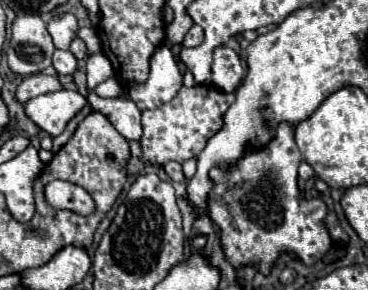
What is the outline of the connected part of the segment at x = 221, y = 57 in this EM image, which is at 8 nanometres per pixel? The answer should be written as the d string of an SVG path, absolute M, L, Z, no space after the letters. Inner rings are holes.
M227 46L215 48L213 56L213 84L223 92L235 92L245 76L245 68L235 50Z

